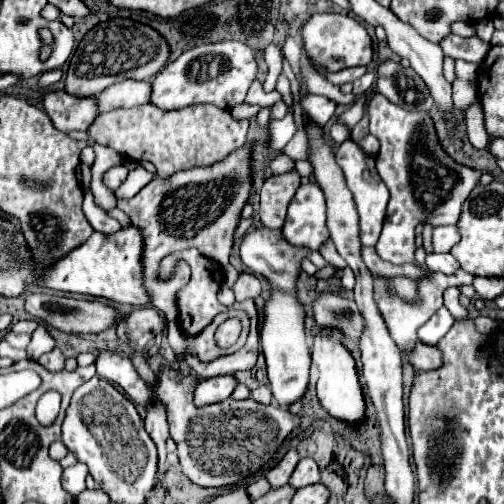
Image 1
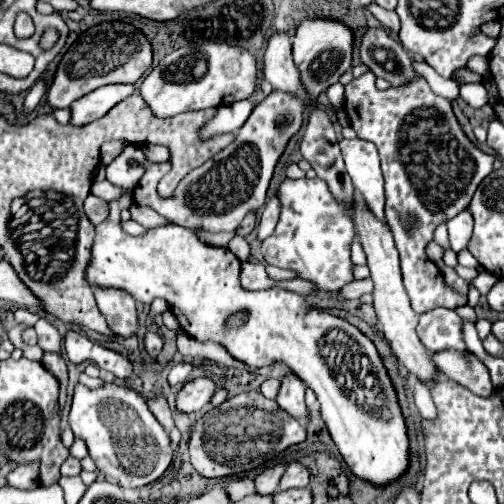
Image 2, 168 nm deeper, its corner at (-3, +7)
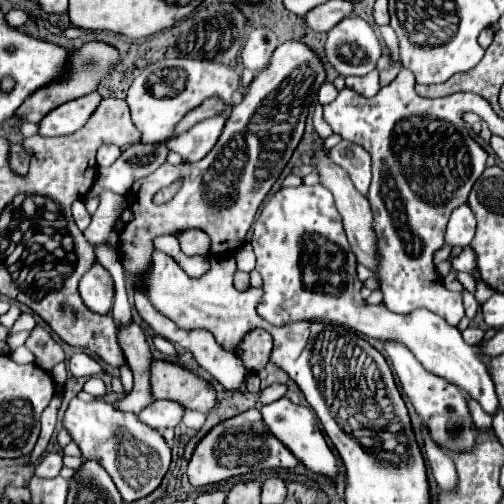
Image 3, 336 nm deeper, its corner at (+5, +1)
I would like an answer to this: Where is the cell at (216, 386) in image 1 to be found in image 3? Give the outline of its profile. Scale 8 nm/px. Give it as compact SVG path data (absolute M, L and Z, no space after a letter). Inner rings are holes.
M162 399L162 401L154 401L138 417L148 427L152 427L156 431L164 431L164 429L174 429L176 425L180 425L184 413L186 411L184 411L184 407L180 407L180 403Z

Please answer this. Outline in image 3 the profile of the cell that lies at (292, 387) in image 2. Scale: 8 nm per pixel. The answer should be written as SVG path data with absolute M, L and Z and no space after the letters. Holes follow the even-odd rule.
M284 397L284 399L278 399L270 405L264 405L260 411L262 411L262 419L264 419L266 427L272 431L272 435L276 435L298 457L298 461L302 461L310 471L320 473L320 475L328 475L330 479L334 479L336 457L330 451L330 447L328 447L328 443L320 431L318 419L310 407L294 405L294 403L290 403L288 397Z

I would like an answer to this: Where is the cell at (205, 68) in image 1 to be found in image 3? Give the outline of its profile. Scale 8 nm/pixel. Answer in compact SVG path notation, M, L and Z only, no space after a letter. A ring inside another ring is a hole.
M162 59L154 65L148 65L130 85L126 103L132 113L132 121L136 123L138 131L142 133L144 143L154 143L160 139L166 139L176 129L176 123L188 115L188 111L200 107L204 99L218 97L226 103L226 111L234 107L232 95L240 85L240 75L224 65L214 61L202 61L202 59Z

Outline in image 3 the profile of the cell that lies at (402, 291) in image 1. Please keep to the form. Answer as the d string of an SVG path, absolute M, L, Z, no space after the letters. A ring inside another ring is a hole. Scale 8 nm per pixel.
M402 69L398 77L382 87L374 97L362 97L344 87L338 97L324 105L324 119L342 139L362 145L372 155L372 185L368 201L374 211L374 229L380 245L380 279L384 291L384 305L394 313L412 313L414 309L428 309L444 317L450 325L458 325L464 317L462 295L444 287L436 273L432 255L444 245L444 231L450 213L468 201L468 193L486 167L484 149L468 135L462 113L468 103L474 103L474 93L454 93L450 97L428 99L416 93L416 79L412 71Z

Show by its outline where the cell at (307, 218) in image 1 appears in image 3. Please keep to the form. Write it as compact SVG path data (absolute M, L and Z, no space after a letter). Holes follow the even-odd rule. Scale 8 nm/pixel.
M318 183L314 187L300 185L278 189L254 221L252 247L256 253L256 271L264 279L264 297L258 305L258 313L266 321L286 325L292 321L310 319L346 327L360 336L366 335L380 341L398 339L428 371L464 389L490 415L496 413L498 399L492 377L476 357L474 347L464 343L456 327L426 309L398 315L386 307L368 305L360 297L356 257L342 229L342 219L336 211L334 197L324 185Z

